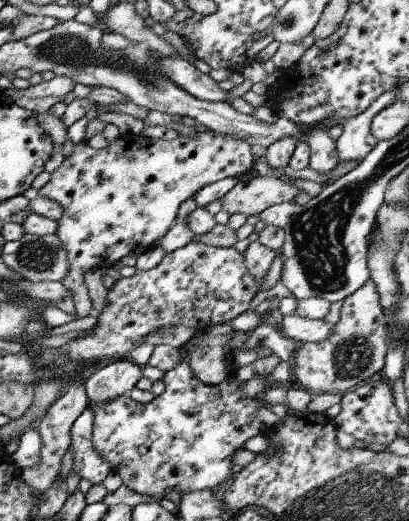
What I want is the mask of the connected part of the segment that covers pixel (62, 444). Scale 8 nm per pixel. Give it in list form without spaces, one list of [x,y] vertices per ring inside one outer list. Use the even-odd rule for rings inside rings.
[[[80,375],[69,376],[69,388],[63,396],[59,396],[58,399],[52,402],[52,405],[48,406],[48,410],[44,412],[41,417],[41,421],[37,424],[36,431],[40,436],[40,450],[39,460],[35,465],[31,467],[25,467],[19,470],[19,475],[36,493],[47,490],[55,476],[59,473],[59,466],[61,464],[61,457],[65,454],[65,450],[70,446],[70,428],[75,419],[89,406],[89,400],[86,397],[82,382],[83,378]]]

